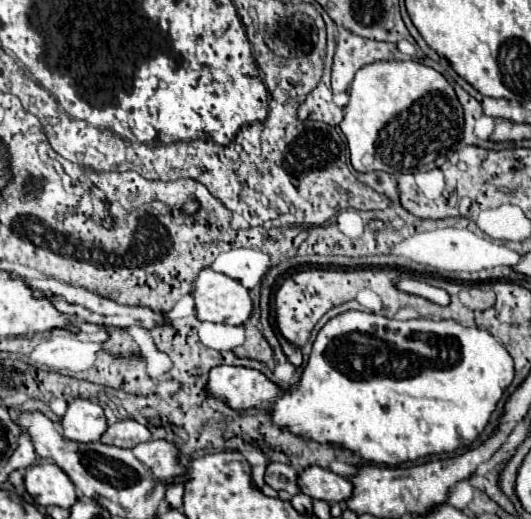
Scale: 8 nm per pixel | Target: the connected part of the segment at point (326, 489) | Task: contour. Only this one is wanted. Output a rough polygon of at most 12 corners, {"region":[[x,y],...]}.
{"region":[[322,467],[298,473],[304,495],[322,501],[346,501],[352,483]]}

